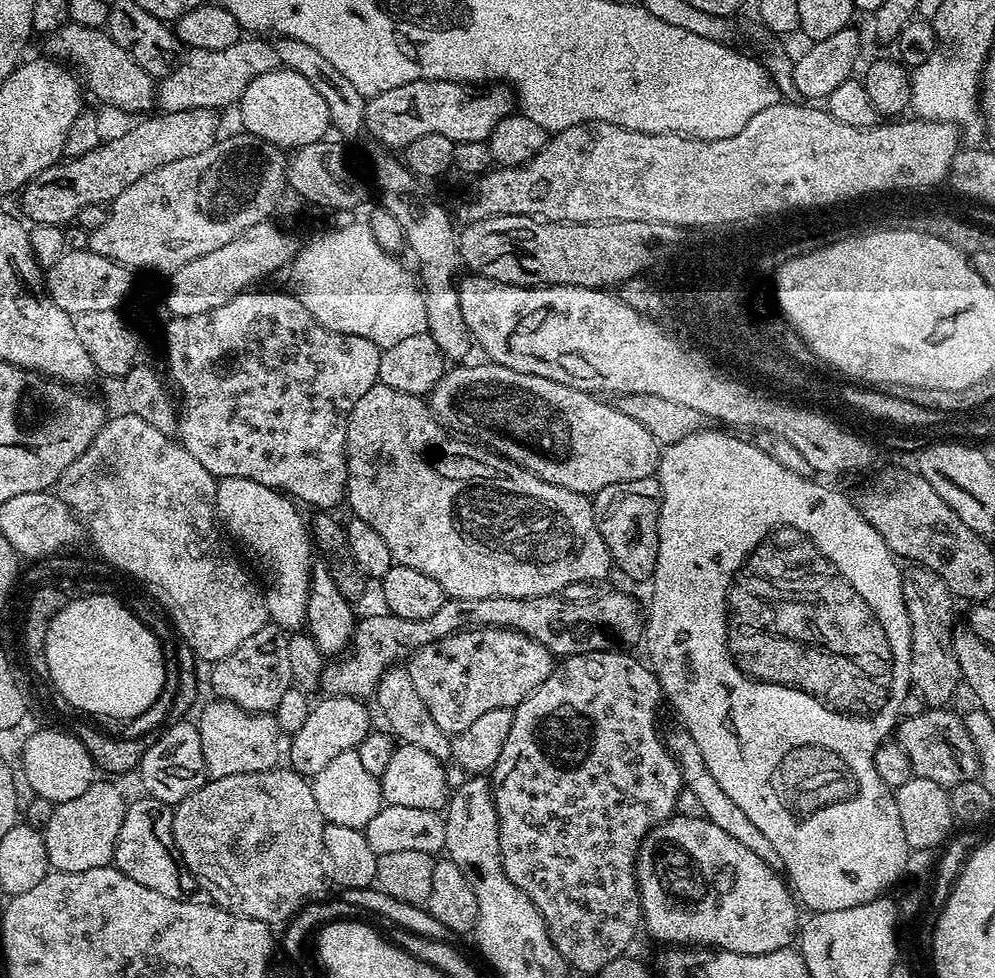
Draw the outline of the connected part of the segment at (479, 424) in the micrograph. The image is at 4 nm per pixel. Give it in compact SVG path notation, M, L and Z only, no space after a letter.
M491 362L472 363L449 367L430 394L432 415L449 433L471 438L571 492L594 494L614 482L649 479L657 471L661 445L617 406L550 378L518 374Z

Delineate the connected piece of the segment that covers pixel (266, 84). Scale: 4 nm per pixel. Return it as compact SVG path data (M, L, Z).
M283 66L270 74L262 74L262 78L254 78L242 94L238 111L244 123L243 131L249 136L257 136L265 144L273 144L275 148L295 150L310 146L325 139L330 132L326 101L310 82L306 82L306 78L302 78L302 74Z

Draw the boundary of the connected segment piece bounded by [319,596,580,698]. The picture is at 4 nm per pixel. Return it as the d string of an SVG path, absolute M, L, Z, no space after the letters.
M556 596L535 598L478 598L477 600L445 599L435 614L421 620L407 620L391 614L357 619L351 641L339 658L324 665L319 691L325 697L354 696L368 698L376 691L376 683L389 668L407 661L413 652L430 642L438 642L466 628L513 628L523 636L530 636L552 651L553 657L577 656L576 640L580 630L576 626L576 608L567 608L564 600Z

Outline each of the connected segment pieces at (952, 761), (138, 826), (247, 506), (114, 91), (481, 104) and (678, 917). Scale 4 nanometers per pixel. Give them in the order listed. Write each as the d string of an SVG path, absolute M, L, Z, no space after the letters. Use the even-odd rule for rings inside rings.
M928 708L922 714L901 719L894 730L896 742L906 754L913 775L929 778L945 790L975 779L979 773L976 752L965 732L963 719L948 708Z
M147 794L141 797L141 800L136 800L133 804L131 801L125 807L122 830L118 830L116 839L114 866L122 874L134 878L134 882L142 882L142 886L150 886L150 890L158 890L158 894L166 894L166 898L179 900L186 872L172 833L173 805L164 804Z
M225 476L216 486L216 515L226 532L228 527L227 535L241 540L256 555L264 571L264 604L268 608L271 623L285 630L305 627L308 586L314 563L313 543L306 520L300 517L299 510L285 493L262 486L262 482L254 482L250 478Z
M69 22L51 33L47 40L47 55L68 66L76 64L75 71L82 77L87 91L89 88L102 103L109 104L110 107L117 108L120 112L148 114L153 111L153 77L148 76L146 70L142 70L142 66L138 66L138 62L134 62L134 58L130 58L130 54L126 50L122 50L122 46L118 46L118 42L111 40L107 31L78 26Z
M419 80L371 97L364 106L364 132L385 144L388 150L402 150L414 142L414 138L422 138L422 134L441 136L451 140L453 145L487 141L494 126L513 112L514 93L502 82L489 82L481 90L449 80Z
M673 815L665 824L650 829L636 853L636 888L640 892L643 927L646 932L648 928L654 939L668 944L664 946L707 946L721 952L737 952L739 956L765 956L789 947L798 936L798 901L785 877L762 862L750 846L742 846L742 842L730 838L726 830L714 826L712 820ZM684 840L688 840L688 848L700 848L700 852L704 852L704 864L708 864L704 872L708 872L708 880L712 880L712 896L708 896L708 904L704 904L700 912L684 912Z

